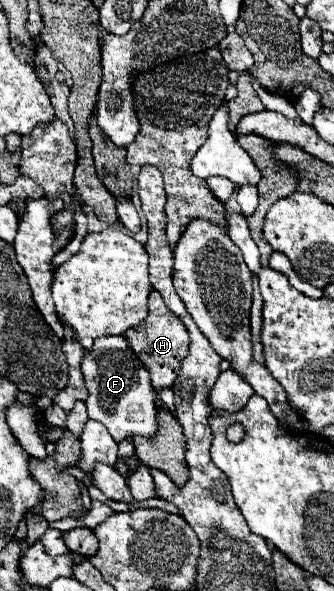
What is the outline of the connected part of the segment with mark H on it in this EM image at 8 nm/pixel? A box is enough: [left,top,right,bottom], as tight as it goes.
[126,290,188,390]

